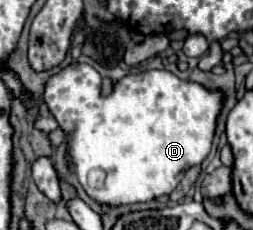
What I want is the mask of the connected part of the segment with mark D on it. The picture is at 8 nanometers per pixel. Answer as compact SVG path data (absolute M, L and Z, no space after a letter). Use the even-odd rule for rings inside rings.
M86 63L71 64L69 68L61 70L59 74L55 74L47 86L45 86L45 102L51 110L51 114L55 116L55 120L59 122L59 126L65 130L65 134L73 134L73 140L71 140L71 162L75 164L75 172L79 176L79 182L83 186L83 190L93 198L97 200L99 204L135 204L135 202L147 202L147 200L153 200L153 198L159 198L159 196L167 196L171 194L177 184L181 182L181 178L185 176L185 172L195 166L195 164L201 164L207 154L211 152L211 146L213 146L213 136L215 136L215 126L217 126L217 118L223 110L223 102L225 102L225 94L221 90L207 90L205 86L197 84L197 82L187 82L187 80L179 80L175 74L167 72L167 70L149 70L149 72L141 72L141 74L129 74L125 78L121 78L117 84L115 84L115 90L113 94L109 96L101 96L101 83L102 77L99 76L99 72L92 66Z

